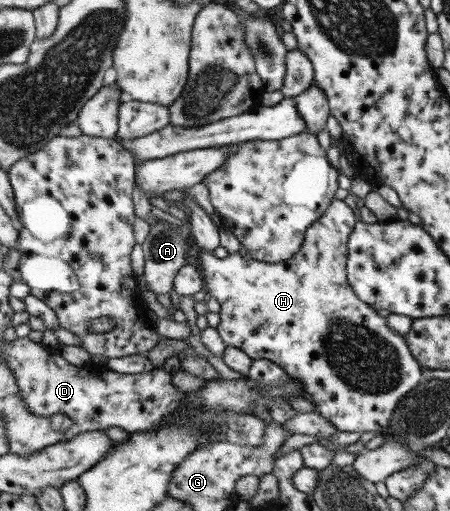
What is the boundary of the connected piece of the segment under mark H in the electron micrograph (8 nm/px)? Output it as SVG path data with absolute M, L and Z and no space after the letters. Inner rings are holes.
M333 200L333 205L329 206L325 215L321 217L311 229L308 230L304 245L300 251L291 259L279 263L267 263L252 257L243 257L243 255L229 254L227 259L219 259L214 253L209 251L198 251L196 253L197 265L200 269L203 279L206 281L208 289L207 295L215 297L221 305L221 323L218 330L227 346L239 347L246 351L254 360L270 359L277 365L280 365L289 376L299 378L305 385L306 391L310 394L311 401L315 404L322 417L329 422L333 422L336 428L341 432L372 432L377 433L378 430L387 427L400 401L416 387L420 386L423 377L421 364L417 361L416 356L410 350L407 337L401 335L398 331L388 326L386 317L381 317L377 313L376 307L361 301L357 297L356 291L348 280L348 243L352 231L357 226L357 215L353 208L349 207L343 200Z

